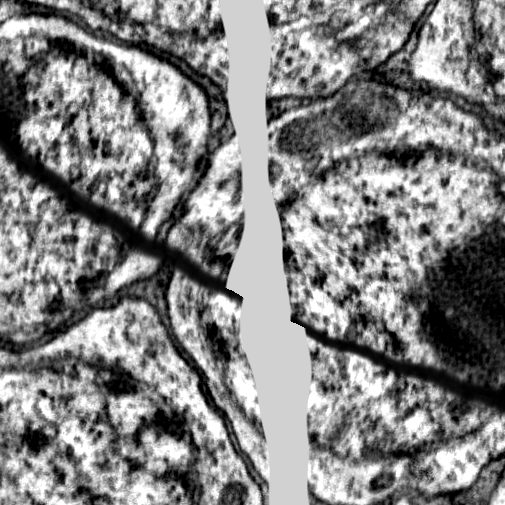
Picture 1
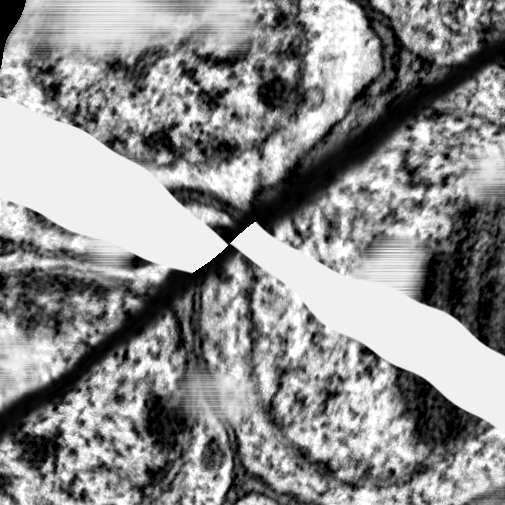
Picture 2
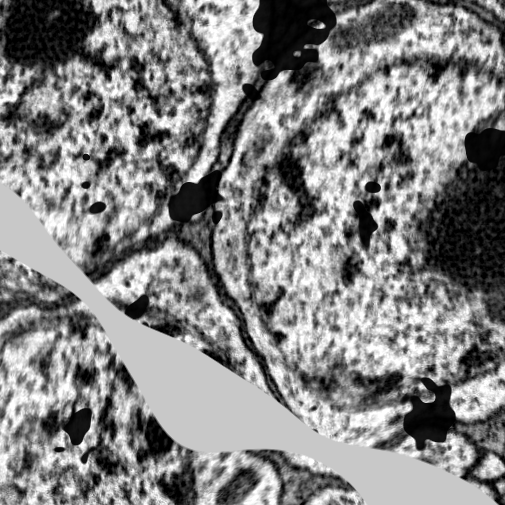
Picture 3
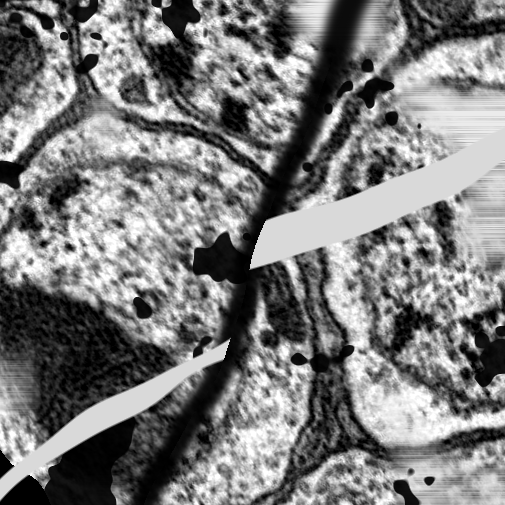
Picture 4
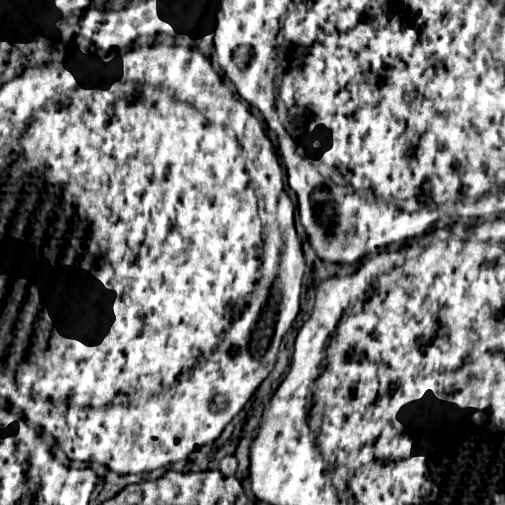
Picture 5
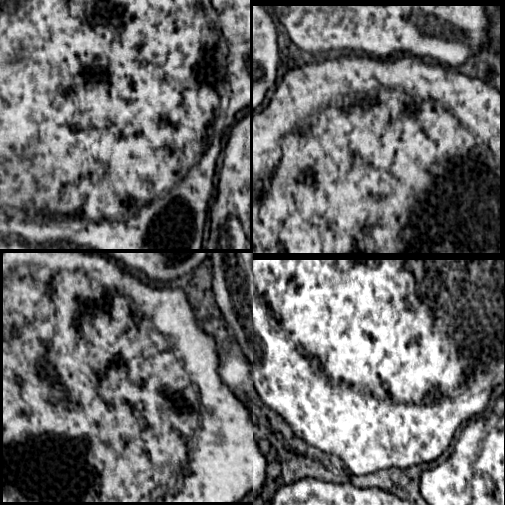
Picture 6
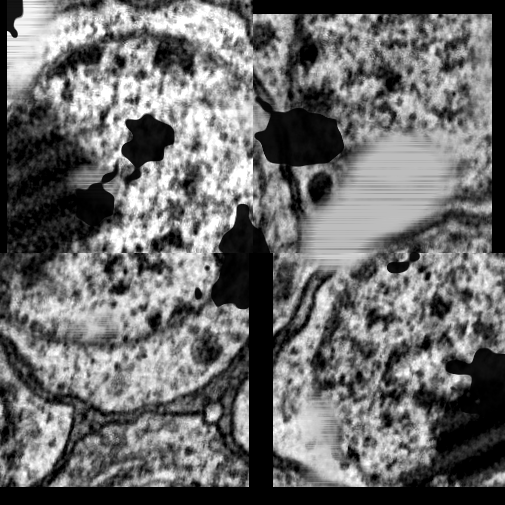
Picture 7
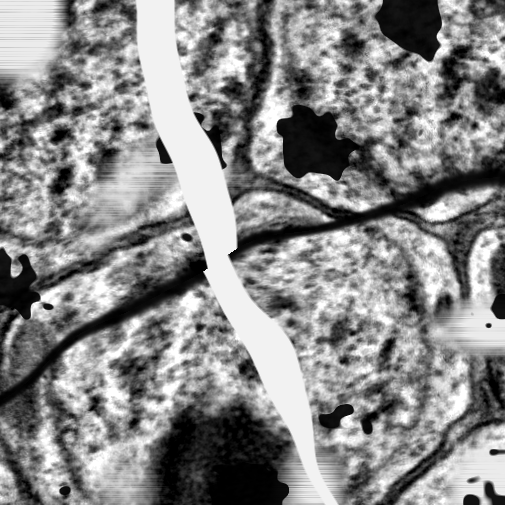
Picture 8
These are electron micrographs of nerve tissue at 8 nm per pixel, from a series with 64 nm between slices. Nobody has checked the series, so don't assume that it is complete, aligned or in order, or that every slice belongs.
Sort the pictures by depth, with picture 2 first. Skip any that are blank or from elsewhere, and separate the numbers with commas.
2, 6, 4, 5, 7, 3, 1, 8

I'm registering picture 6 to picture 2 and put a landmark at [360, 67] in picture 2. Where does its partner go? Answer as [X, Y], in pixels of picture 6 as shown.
[245, 447]

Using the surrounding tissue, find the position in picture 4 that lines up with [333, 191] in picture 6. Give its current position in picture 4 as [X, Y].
[163, 251]

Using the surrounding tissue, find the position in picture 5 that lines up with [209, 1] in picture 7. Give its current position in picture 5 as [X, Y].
[173, 39]

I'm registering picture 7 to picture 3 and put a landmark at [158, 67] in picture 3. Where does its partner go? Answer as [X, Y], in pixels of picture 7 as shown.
[360, 390]

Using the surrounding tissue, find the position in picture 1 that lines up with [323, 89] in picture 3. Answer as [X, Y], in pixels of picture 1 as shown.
[284, 183]

